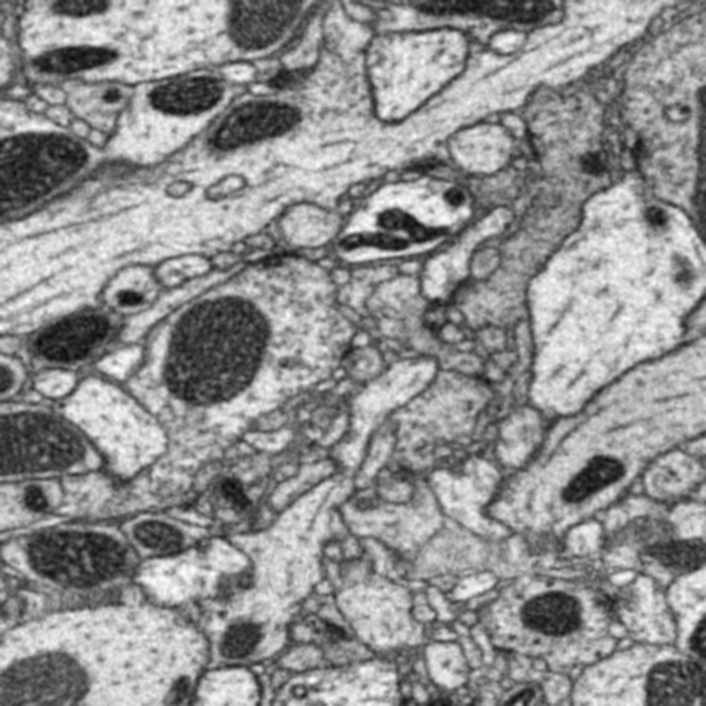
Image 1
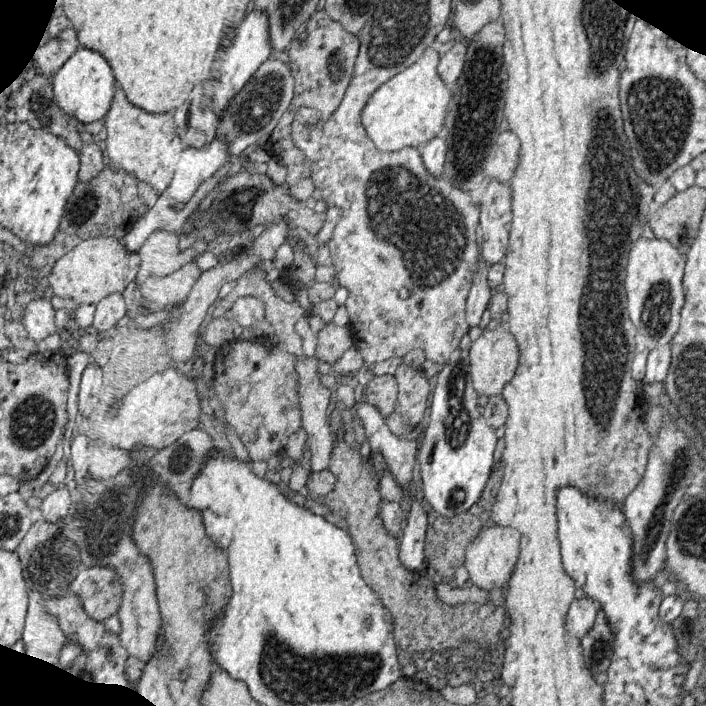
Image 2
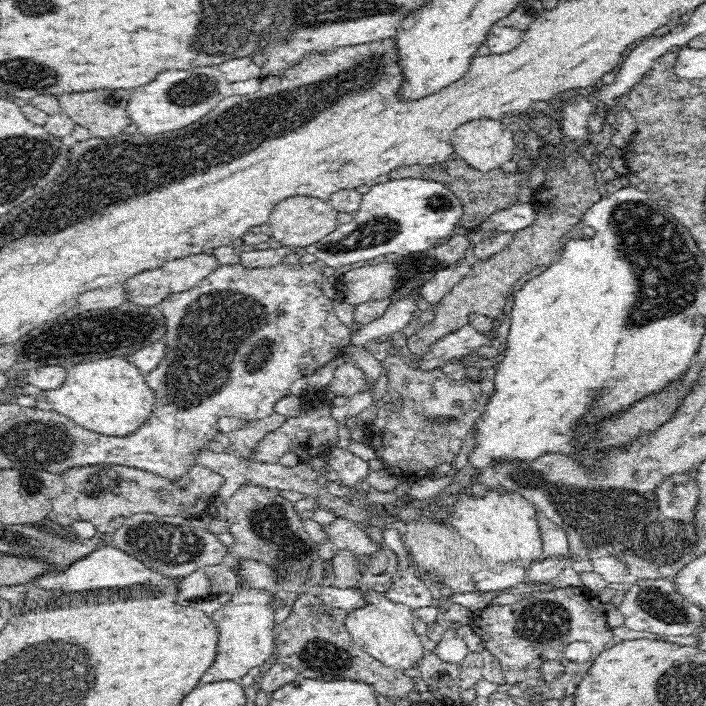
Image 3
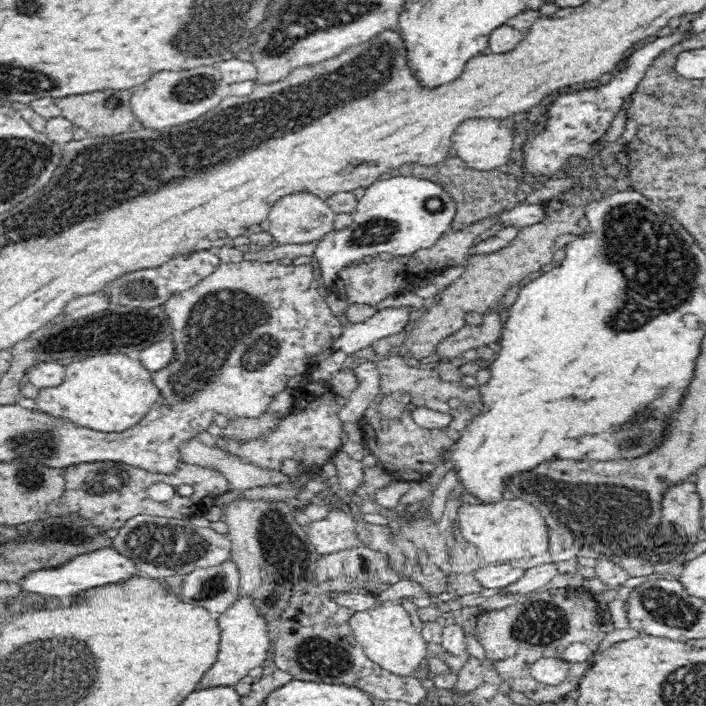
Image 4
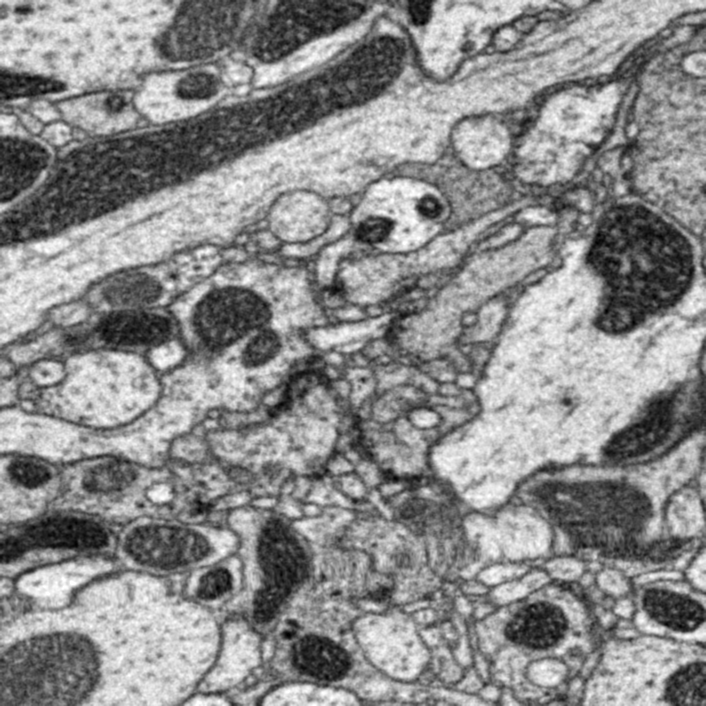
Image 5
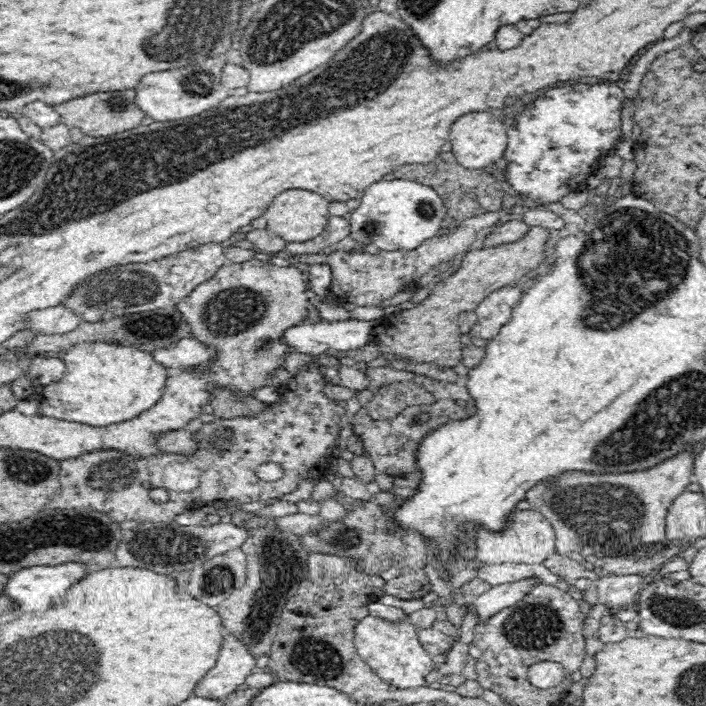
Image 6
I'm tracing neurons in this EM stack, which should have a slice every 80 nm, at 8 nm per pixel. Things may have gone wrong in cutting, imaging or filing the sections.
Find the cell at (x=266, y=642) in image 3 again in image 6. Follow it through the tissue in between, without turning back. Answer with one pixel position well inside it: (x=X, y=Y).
(x=235, y=662)

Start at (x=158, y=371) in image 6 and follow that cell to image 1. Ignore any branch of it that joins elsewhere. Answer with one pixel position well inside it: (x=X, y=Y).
(x=130, y=440)

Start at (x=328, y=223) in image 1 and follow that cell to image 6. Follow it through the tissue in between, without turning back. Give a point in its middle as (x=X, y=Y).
(x=298, y=216)

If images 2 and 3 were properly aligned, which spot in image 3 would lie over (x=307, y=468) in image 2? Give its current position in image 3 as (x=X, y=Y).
(x=477, y=349)

